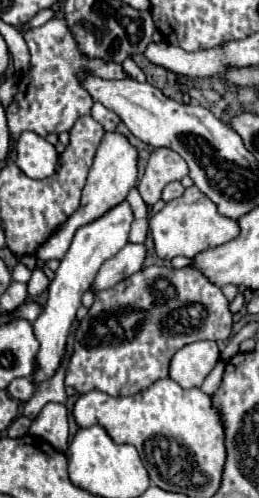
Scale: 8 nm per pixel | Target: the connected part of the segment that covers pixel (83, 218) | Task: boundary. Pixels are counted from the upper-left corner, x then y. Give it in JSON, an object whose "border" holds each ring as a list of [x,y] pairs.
{"border":[[[107,131],[103,135],[103,141],[95,153],[95,161],[91,165],[89,177],[87,177],[87,185],[83,187],[83,197],[81,197],[81,207],[77,209],[75,215],[71,215],[67,219],[67,223],[61,225],[61,229],[45,243],[39,247],[37,257],[43,261],[49,259],[61,259],[67,253],[67,247],[73,239],[73,233],[81,227],[91,223],[93,219],[101,217],[103,213],[107,213],[111,207],[115,207],[117,203],[121,203],[129,189],[137,185],[137,149],[127,141],[127,137],[123,137],[117,131]]]}

